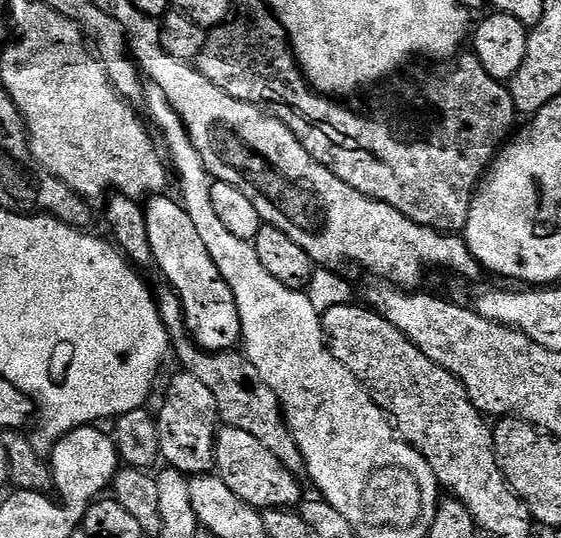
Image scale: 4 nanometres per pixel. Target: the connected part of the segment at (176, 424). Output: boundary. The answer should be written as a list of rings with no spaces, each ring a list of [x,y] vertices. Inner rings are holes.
[[[177,370],[177,373],[169,380],[165,388],[165,401],[161,409],[156,409],[155,419],[157,421],[157,433],[159,434],[160,459],[170,468],[177,472],[184,472],[186,477],[192,478],[202,474],[209,474],[214,471],[213,446],[217,439],[218,425],[215,423],[215,398],[199,378],[195,378],[190,372]]]

